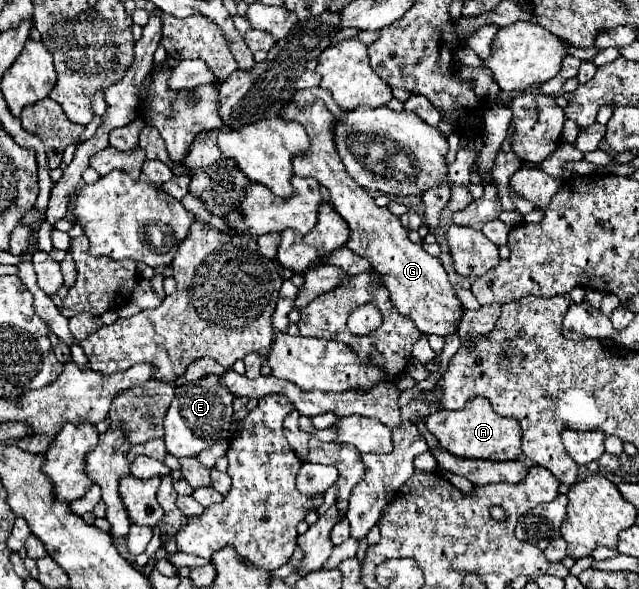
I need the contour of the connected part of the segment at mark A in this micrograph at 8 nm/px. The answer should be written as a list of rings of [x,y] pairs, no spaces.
[[[474,396],[462,410],[450,412],[434,412],[426,416],[426,428],[436,436],[436,440],[460,458],[476,458],[476,460],[516,460],[520,450],[520,424],[512,416],[498,416],[486,398]]]

